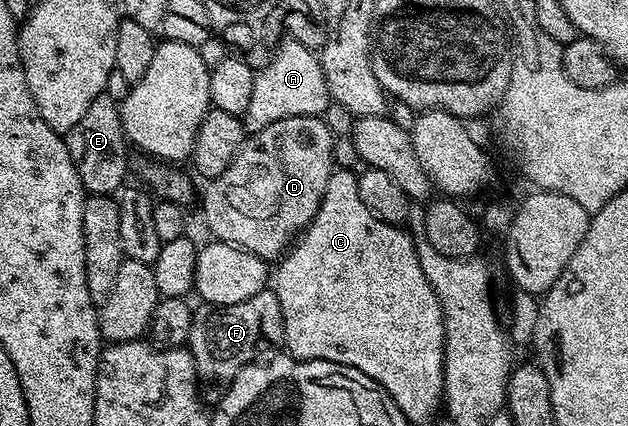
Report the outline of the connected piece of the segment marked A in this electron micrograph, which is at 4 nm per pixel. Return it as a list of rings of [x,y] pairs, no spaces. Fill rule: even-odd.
[[[291,39],[281,40],[279,45],[256,69],[254,92],[250,95],[250,104],[246,106],[242,118],[249,134],[262,131],[262,127],[270,127],[270,123],[278,123],[278,119],[290,119],[294,115],[319,117],[328,110],[330,98],[319,56],[302,43]]]

